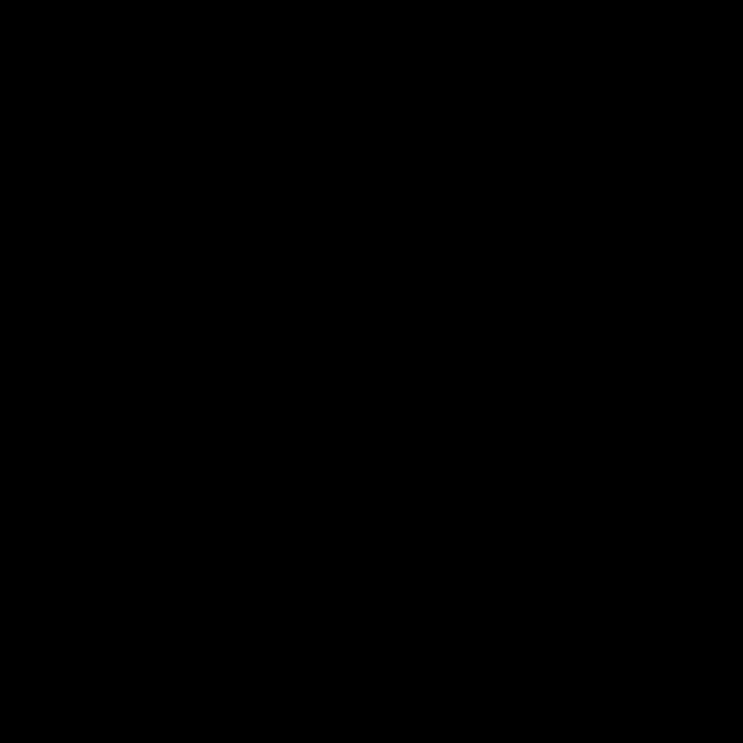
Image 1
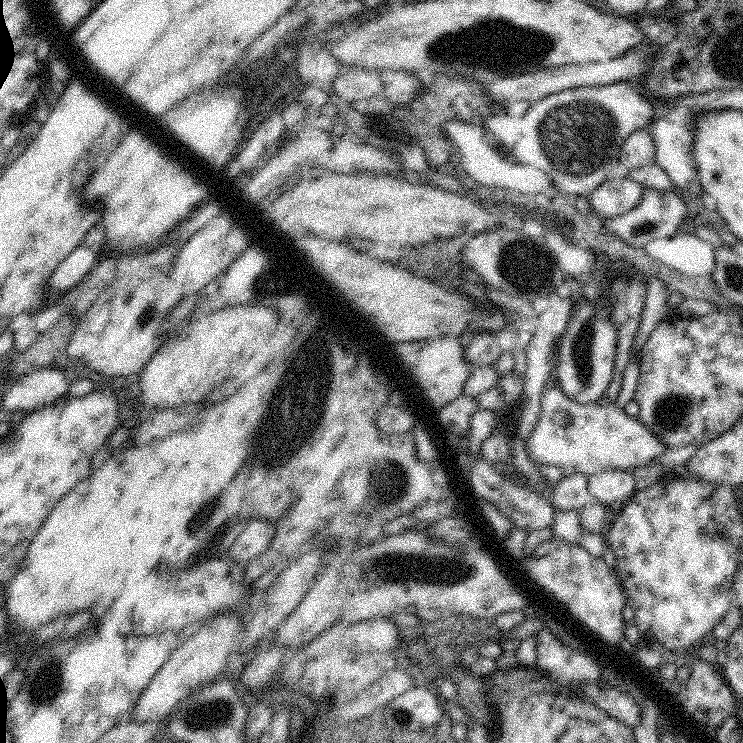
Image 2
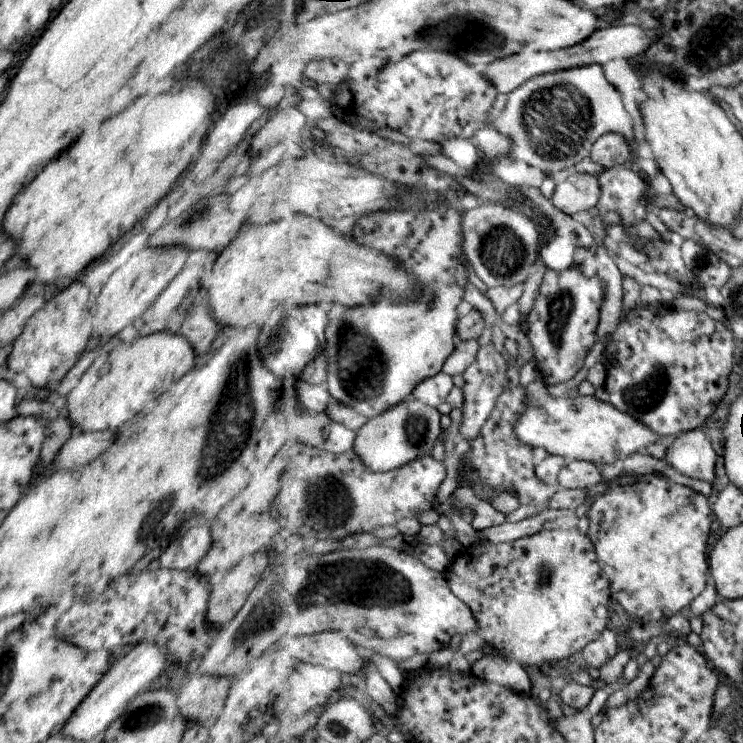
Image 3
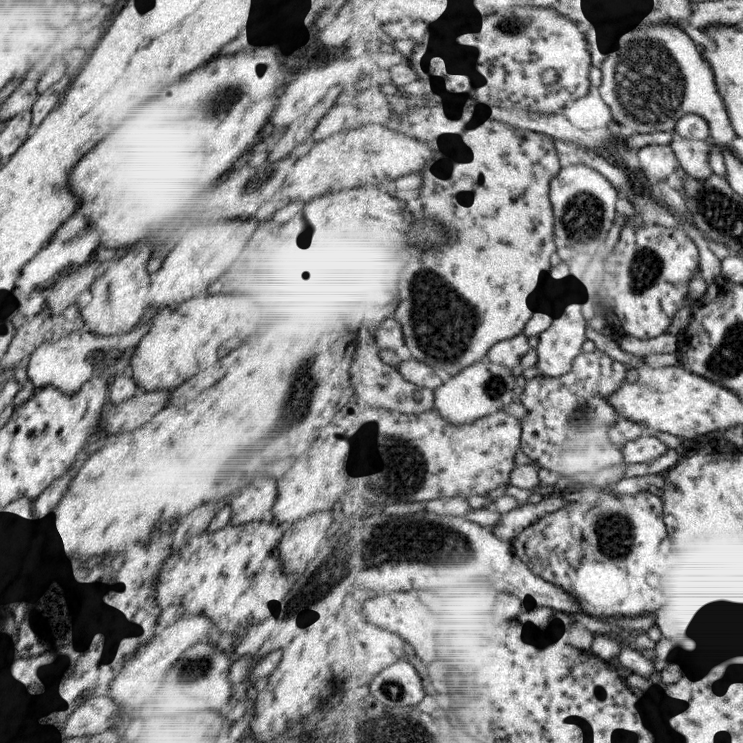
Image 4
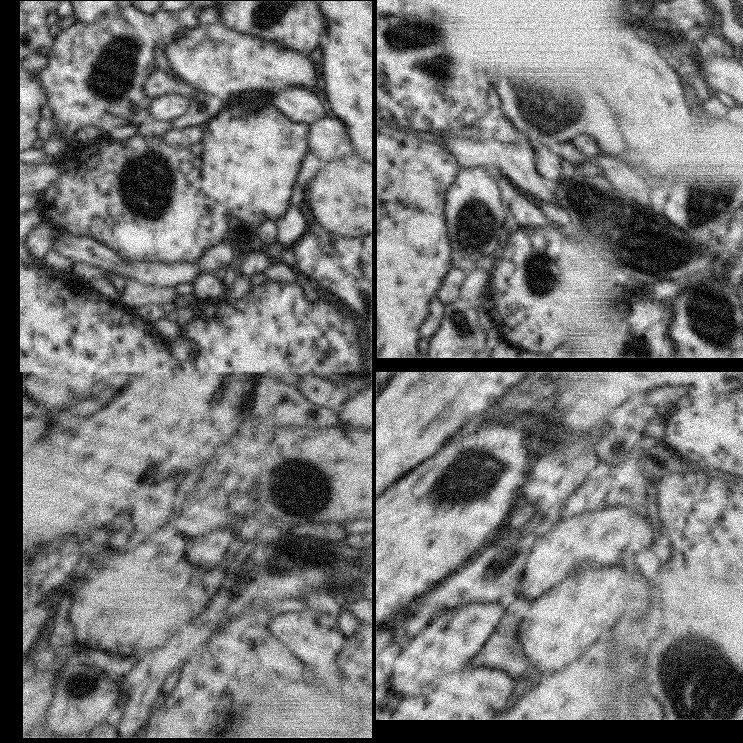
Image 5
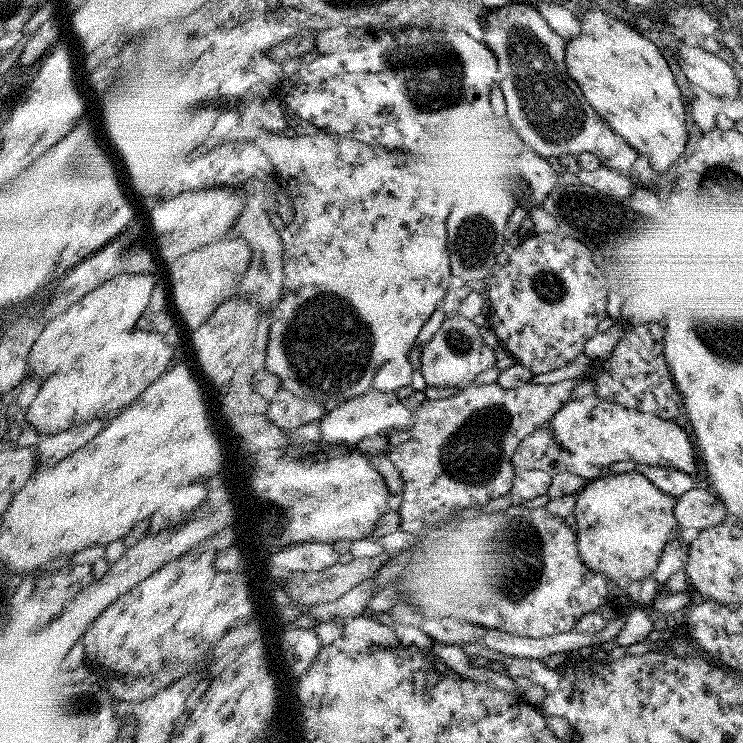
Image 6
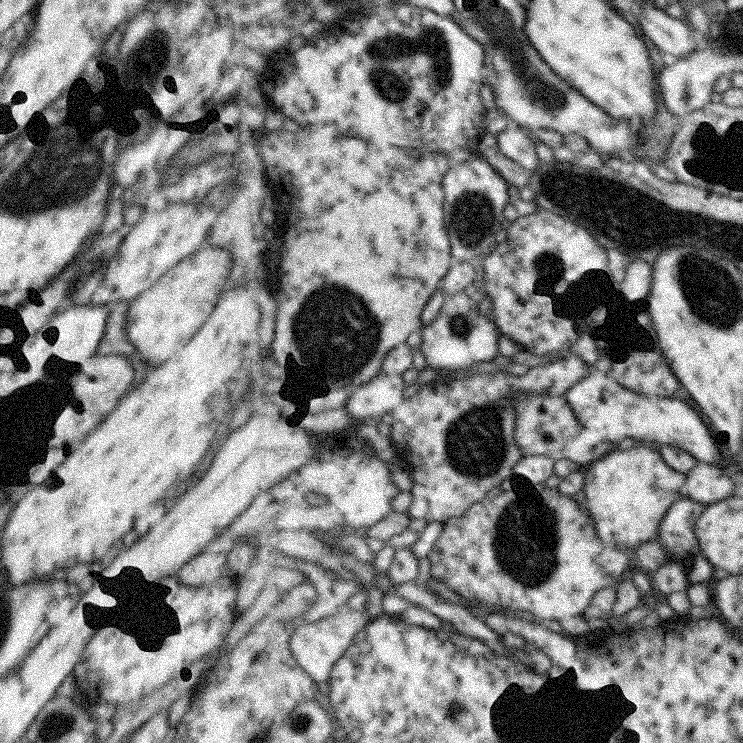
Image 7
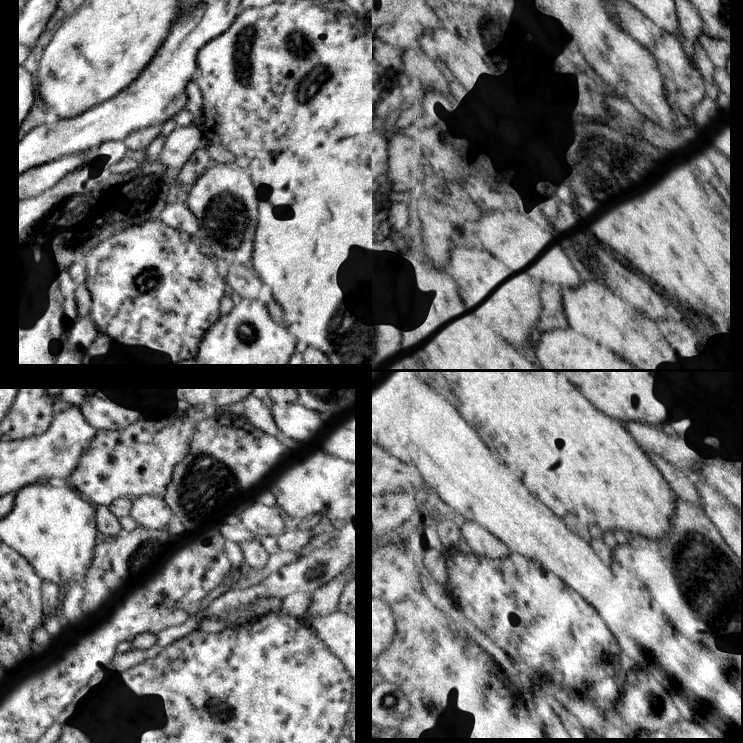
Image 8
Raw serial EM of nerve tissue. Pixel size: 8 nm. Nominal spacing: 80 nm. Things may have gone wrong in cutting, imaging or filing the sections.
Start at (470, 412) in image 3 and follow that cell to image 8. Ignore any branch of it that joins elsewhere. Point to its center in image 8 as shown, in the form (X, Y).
(249, 344)

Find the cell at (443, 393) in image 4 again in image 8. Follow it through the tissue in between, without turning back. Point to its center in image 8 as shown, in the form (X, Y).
(297, 421)

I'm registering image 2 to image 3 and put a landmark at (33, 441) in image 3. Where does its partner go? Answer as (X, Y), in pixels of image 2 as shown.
(90, 429)

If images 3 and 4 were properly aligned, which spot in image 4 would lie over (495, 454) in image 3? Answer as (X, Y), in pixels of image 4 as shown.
(568, 422)

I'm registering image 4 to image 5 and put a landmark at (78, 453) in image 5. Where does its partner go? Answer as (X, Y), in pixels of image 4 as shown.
(173, 436)

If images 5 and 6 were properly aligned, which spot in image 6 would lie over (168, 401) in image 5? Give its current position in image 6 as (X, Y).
(195, 413)

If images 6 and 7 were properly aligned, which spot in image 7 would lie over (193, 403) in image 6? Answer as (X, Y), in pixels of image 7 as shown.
(159, 420)

